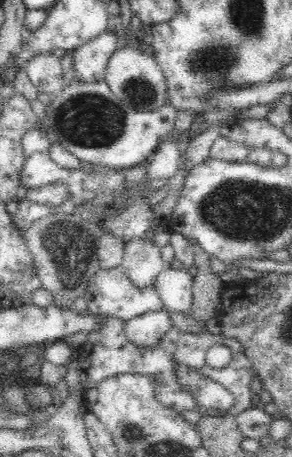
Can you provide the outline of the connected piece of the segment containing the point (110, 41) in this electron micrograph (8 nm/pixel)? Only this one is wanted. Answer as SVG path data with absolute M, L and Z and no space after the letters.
M110 31L78 46L73 50L76 78L86 82L104 79L108 62L117 49L118 36Z

